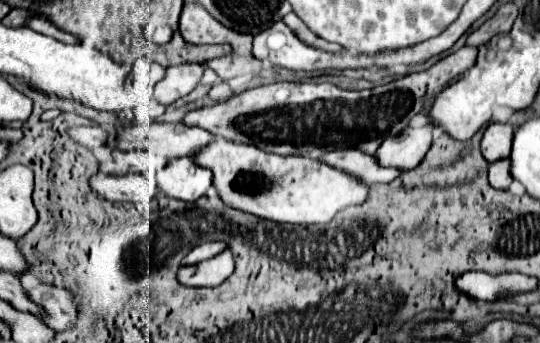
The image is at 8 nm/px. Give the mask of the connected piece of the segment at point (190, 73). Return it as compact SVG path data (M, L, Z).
M184 63L184 65L168 67L166 77L154 89L154 97L162 105L174 103L180 97L188 95L200 83L202 73L204 73L204 65L200 63Z

